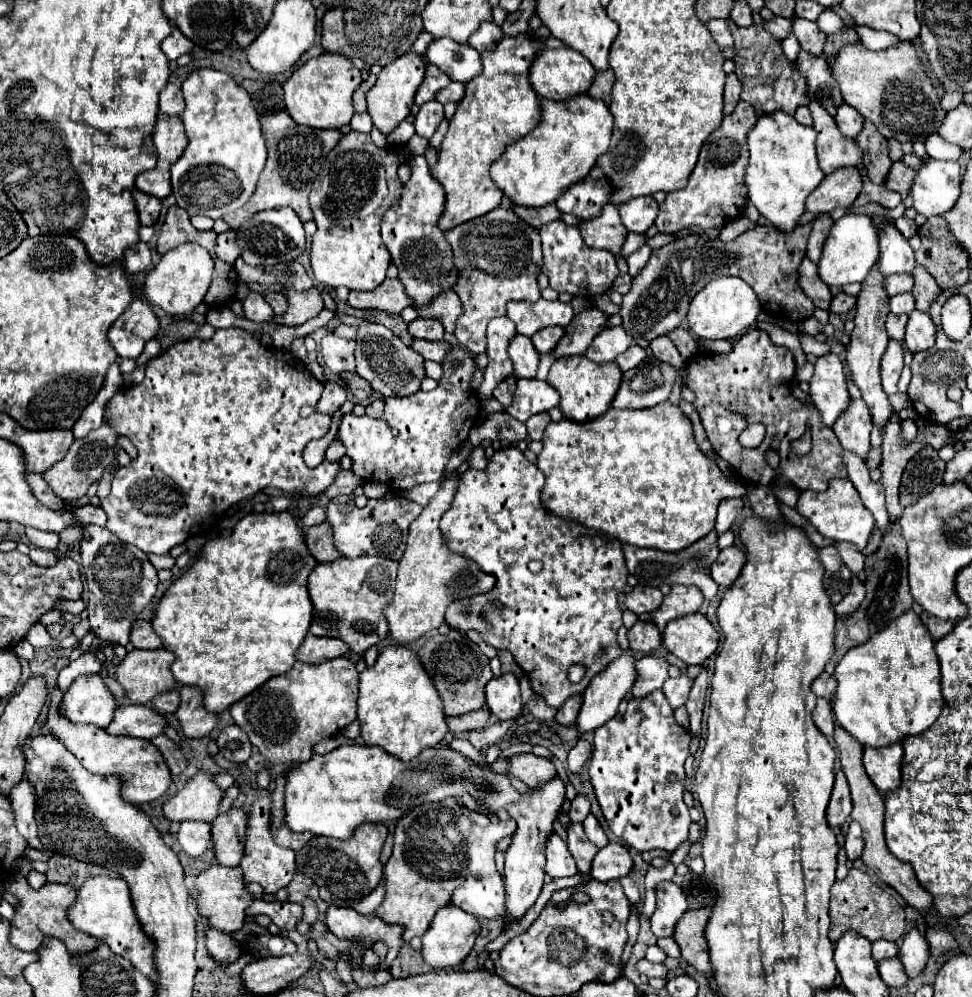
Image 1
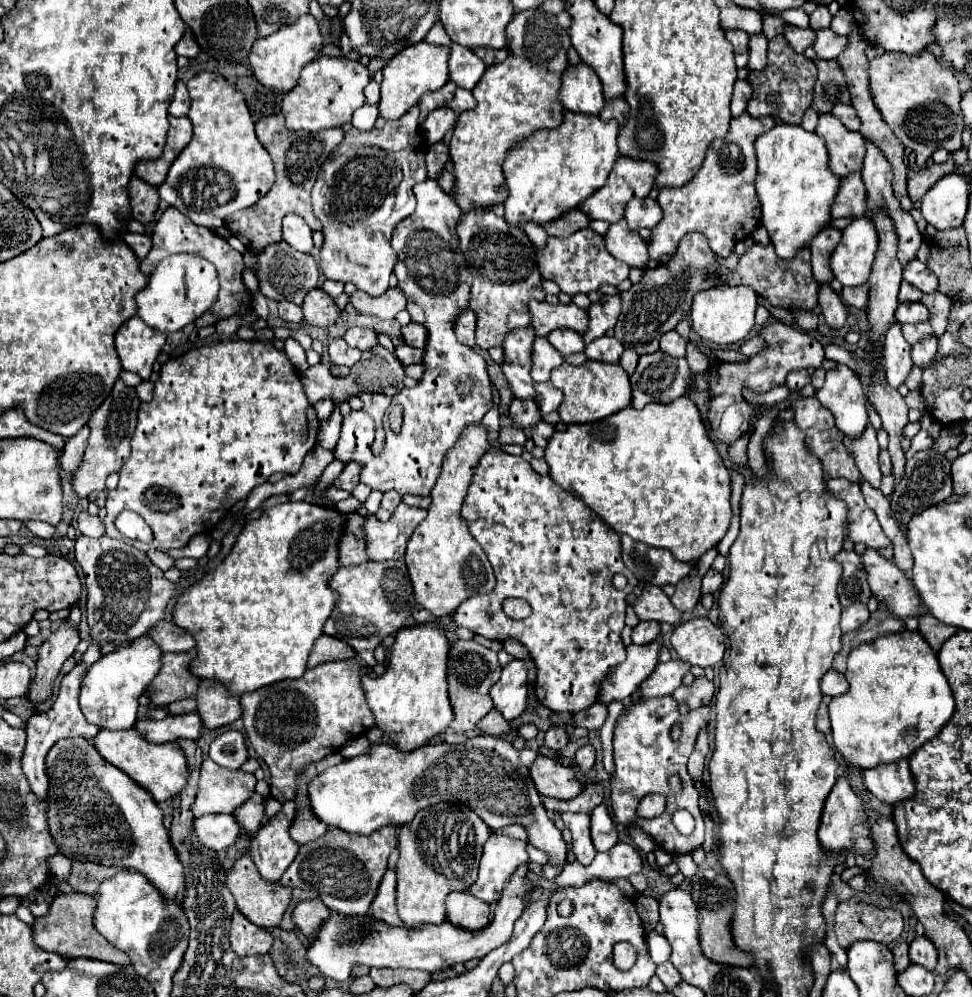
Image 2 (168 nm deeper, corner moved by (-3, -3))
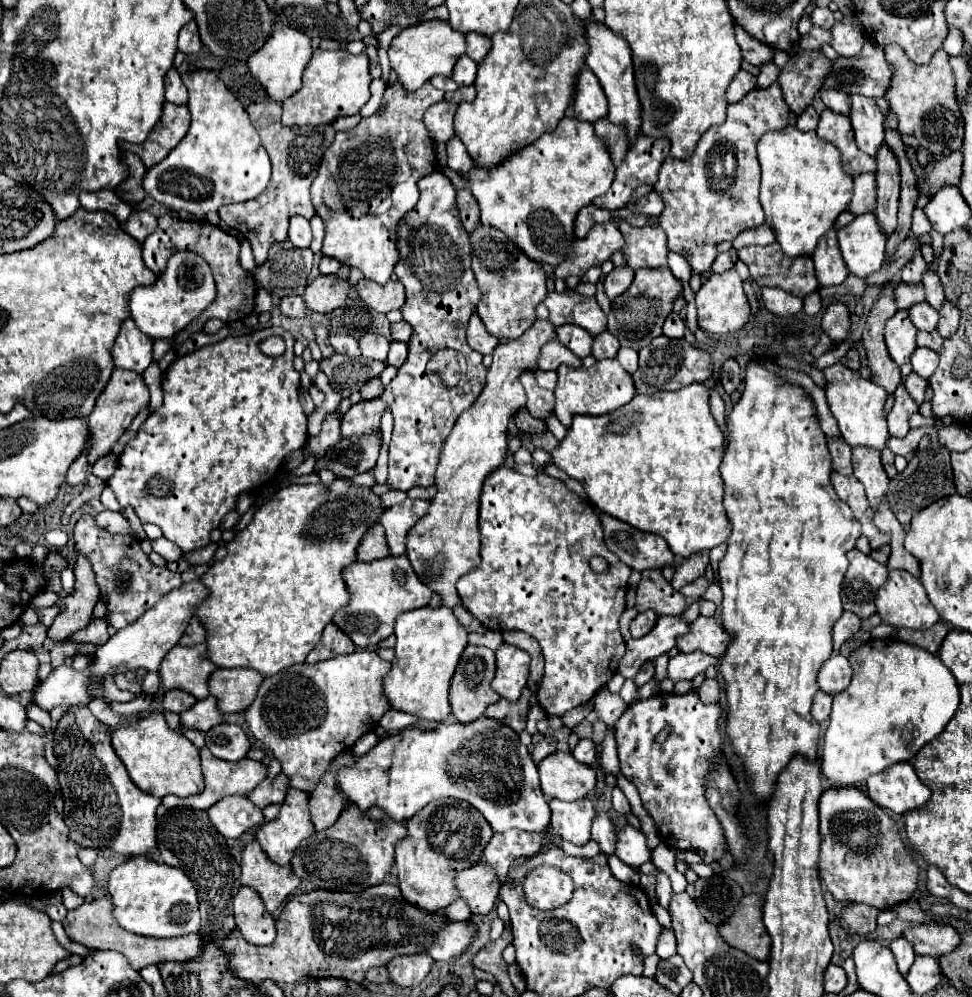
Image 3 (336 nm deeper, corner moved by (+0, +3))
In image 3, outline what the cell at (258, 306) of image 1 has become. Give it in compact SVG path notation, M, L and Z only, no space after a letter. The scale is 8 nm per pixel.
M247 240L241 242L239 262L241 262L241 266L243 266L247 272L253 272L253 268L255 268L255 260L253 260L253 254L251 254L251 248L249 248L249 242L247 242Z

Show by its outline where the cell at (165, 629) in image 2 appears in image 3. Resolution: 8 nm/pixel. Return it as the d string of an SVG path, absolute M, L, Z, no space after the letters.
M191 618L183 636L179 638L179 646L195 646L195 644L201 644L205 640L205 630L203 626L199 624L197 618Z

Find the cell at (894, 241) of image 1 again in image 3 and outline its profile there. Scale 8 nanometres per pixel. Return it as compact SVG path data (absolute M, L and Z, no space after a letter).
M927 270L927 272L923 274L921 284L923 284L923 288L925 288L927 302L929 302L935 310L939 310L941 304L943 304L943 300L945 300L945 296L943 296L943 286L941 286L941 280L939 280L937 272Z

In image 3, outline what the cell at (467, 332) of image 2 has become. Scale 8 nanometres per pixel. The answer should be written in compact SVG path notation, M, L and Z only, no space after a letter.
M477 312L471 314L471 320L467 324L467 342L473 350L477 350L483 356L491 354L499 344L495 336L489 336L489 332L485 332L485 326L481 324L481 318L477 316Z

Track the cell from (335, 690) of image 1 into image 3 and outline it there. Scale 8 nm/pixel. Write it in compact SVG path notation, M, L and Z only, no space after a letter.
M355 650L353 654L341 654L317 664L297 664L293 668L281 670L273 678L265 678L257 690L257 698L245 710L245 720L249 724L255 740L269 750L275 760L281 764L281 774L289 778L289 788L297 788L309 792L313 784L317 784L317 776L329 768L329 760L337 752L349 750L355 740L377 728L381 716L389 710L389 704L383 696L383 676L389 672L391 662L385 662L371 650Z

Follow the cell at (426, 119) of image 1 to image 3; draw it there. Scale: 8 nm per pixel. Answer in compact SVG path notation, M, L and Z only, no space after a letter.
M445 100L427 108L423 122L435 142L447 142L453 136L455 110L457 110L457 106L453 102L445 102Z

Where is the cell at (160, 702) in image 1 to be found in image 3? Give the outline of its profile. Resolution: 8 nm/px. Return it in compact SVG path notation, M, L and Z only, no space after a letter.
M171 690L171 692L165 692L163 696L163 706L165 710L169 712L185 712L187 708L191 708L195 704L195 696L191 696L189 692L183 692L183 690Z

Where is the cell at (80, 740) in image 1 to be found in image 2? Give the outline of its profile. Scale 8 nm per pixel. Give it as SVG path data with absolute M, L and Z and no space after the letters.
M128 728L128 730L100 730L98 736L94 738L94 746L108 762L124 770L138 786L148 790L156 802L174 798L188 784L190 768L182 748L176 742L168 744L144 742L144 738L140 738L140 732L136 728Z

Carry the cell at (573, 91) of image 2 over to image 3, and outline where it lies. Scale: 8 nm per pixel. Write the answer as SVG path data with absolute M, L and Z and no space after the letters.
M583 66L575 88L575 118L595 122L601 116L607 116L605 92L599 80L595 80L595 74Z

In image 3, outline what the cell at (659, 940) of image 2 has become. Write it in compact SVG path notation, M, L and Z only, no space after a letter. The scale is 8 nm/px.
M663 928L659 938L657 938L657 956L659 958L671 958L675 954L675 936L673 936L673 930L671 928Z

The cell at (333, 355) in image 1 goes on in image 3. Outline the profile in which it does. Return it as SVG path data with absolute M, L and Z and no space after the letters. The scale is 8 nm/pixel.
M331 334L329 342L335 348L335 352L339 352L339 354L347 354L347 356L359 356L361 354L357 340L349 334Z

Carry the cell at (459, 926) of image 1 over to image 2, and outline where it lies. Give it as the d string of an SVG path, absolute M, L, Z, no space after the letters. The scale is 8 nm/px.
M468 890L448 894L446 908L448 908L446 920L466 930L480 930L490 922L490 904L480 902L480 898L478 900L472 898Z

